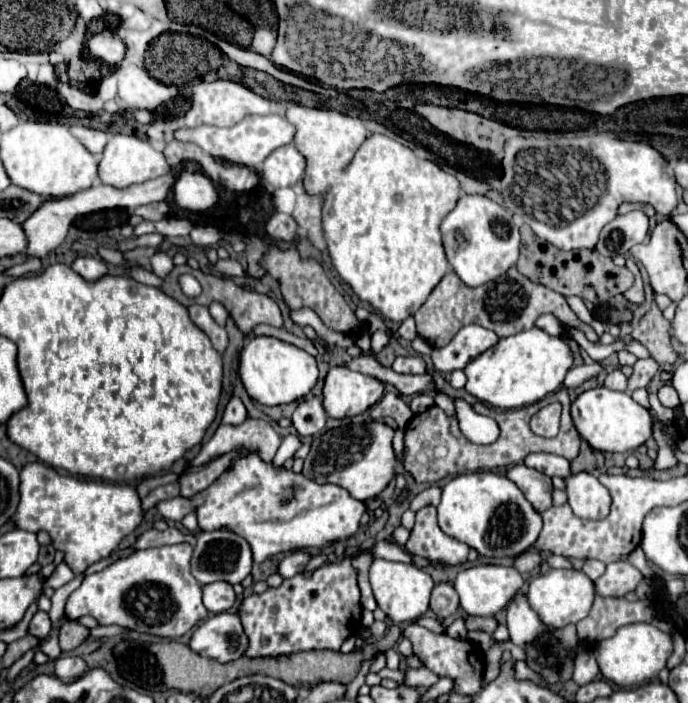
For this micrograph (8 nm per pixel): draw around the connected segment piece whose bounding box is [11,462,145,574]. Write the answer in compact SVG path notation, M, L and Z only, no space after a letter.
M29 462L19 470L21 474L21 484L19 484L19 506L15 512L15 522L17 528L21 530L31 530L39 532L45 530L51 536L51 544L55 550L63 552L65 558L63 562L75 572L85 572L87 566L111 556L111 552L119 546L119 542L129 536L143 520L145 510L141 508L141 498L137 490L131 484L115 484L115 482L99 482L99 480L79 480L73 476L61 476L57 470L51 466L45 466L41 462Z

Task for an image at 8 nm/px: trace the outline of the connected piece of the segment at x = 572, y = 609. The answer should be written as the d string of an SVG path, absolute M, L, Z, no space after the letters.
M549 570L547 574L539 574L537 578L531 580L527 592L529 606L551 628L565 628L567 624L583 620L591 610L593 598L595 598L593 582L581 570Z

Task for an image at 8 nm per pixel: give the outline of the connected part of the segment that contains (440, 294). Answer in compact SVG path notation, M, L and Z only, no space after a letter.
M515 266L511 270L507 270L505 276L499 276L495 282L487 282L477 288L465 286L455 272L445 274L441 278L441 282L429 294L427 302L415 312L413 318L417 322L417 334L429 346L441 348L441 346L447 346L447 342L451 342L451 338L457 334L457 330L467 324L479 324L483 328L493 330L499 338L503 338L503 336L513 336L517 332L533 328L535 320L541 314L555 314L555 318L565 328L579 328L591 342L597 342L597 338L599 338L589 324L581 322L573 314L565 296L531 282L529 278L519 274L519 270Z

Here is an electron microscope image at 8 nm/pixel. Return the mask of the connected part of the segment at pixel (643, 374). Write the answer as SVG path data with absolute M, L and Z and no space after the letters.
M653 358L637 360L637 364L633 366L633 374L629 376L629 392L633 392L635 388L645 388L655 372L659 372L659 366Z

